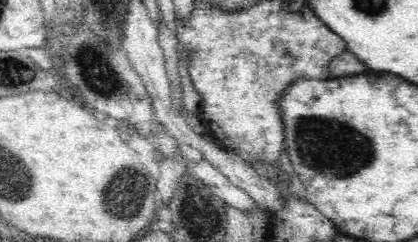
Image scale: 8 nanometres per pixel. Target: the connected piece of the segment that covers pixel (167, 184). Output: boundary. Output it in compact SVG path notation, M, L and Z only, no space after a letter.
M182 142L178 143L177 151L179 151L177 154L162 157L159 161L160 178L157 181L155 201L165 207L168 207L176 191L178 180L186 174L186 167L190 163L200 163L204 156L197 149Z

